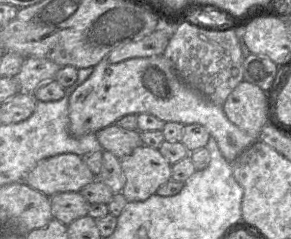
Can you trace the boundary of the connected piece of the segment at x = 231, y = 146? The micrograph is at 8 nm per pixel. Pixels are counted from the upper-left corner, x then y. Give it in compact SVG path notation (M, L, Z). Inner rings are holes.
M163 54L131 58L119 63L109 63L106 57L100 61L91 75L69 97L69 133L73 137L97 133L125 115L141 113L151 114L163 122L202 125L215 139L223 157L229 162L233 162L258 140L258 137L250 136L233 124L222 106L213 104L188 87Z

